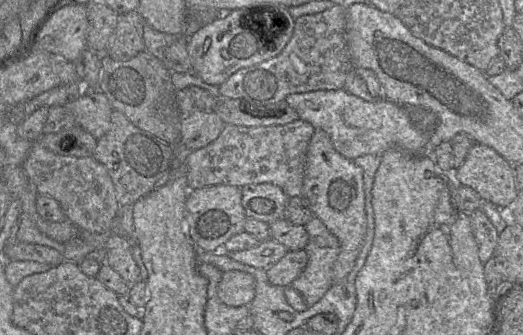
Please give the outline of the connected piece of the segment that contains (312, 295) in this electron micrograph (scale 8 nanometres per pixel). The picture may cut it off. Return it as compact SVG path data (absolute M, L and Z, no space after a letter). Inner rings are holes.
M317 217L312 218L304 227L308 233L308 242L304 247L308 262L291 285L310 307L332 286L332 267L339 254L340 244L337 237Z

